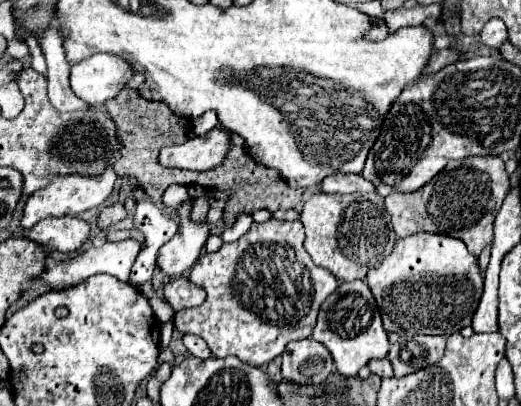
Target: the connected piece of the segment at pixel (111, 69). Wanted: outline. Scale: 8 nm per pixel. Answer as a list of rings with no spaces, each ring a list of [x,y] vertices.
[[[92,55],[70,67],[72,91],[90,105],[102,105],[116,97],[132,77],[128,63],[114,55]]]

